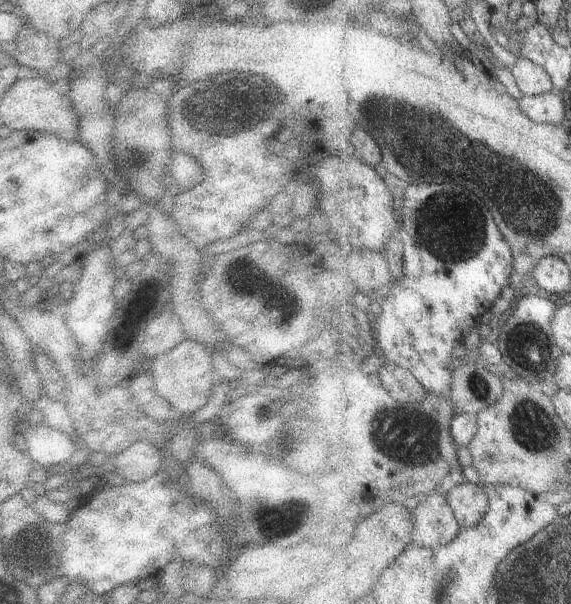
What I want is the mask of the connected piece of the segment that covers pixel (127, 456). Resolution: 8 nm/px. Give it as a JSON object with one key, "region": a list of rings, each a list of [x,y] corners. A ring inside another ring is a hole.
{"region":[[[134,442],[118,456],[118,472],[120,479],[142,482],[154,476],[164,466],[162,454],[155,444],[148,442]]]}

